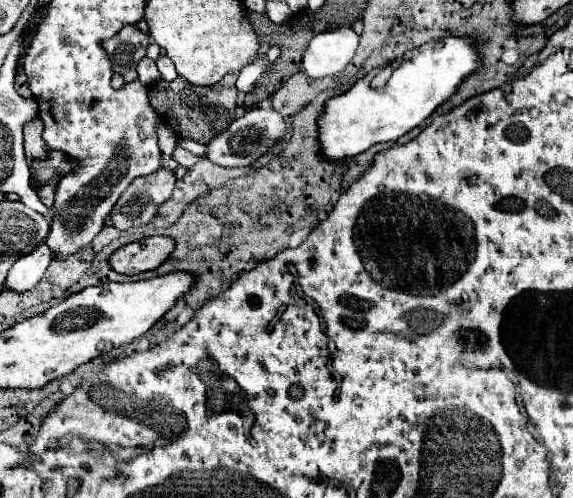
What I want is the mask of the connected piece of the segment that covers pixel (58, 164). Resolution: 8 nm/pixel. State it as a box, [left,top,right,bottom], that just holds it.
[32,150,74,208]

